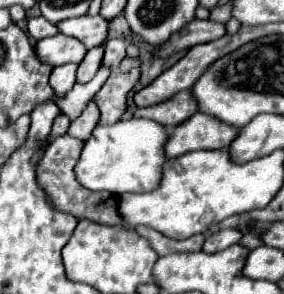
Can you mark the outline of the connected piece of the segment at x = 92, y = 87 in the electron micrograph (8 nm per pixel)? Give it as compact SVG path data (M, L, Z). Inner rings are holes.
M101 67L89 83L75 83L75 87L65 97L57 99L57 107L61 109L61 113L65 113L71 121L77 119L91 101L91 97L103 87L105 77L109 77L109 71L107 67Z

